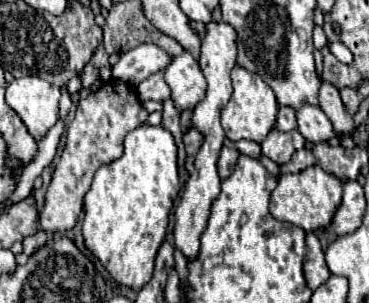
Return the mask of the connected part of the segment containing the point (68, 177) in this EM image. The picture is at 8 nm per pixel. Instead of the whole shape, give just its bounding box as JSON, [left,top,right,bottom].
[39,78,149,232]

